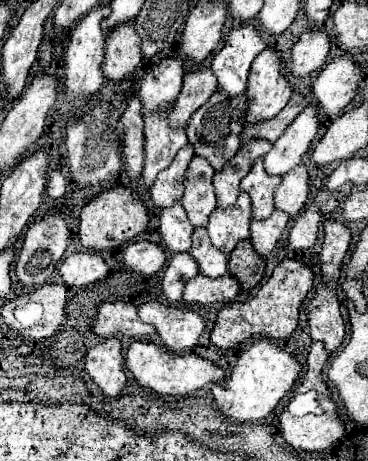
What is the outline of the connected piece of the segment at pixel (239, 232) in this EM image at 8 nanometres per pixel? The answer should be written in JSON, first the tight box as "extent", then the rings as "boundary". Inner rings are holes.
{"extent":[206,192,252,254],"boundary":[[[242,192],[232,208],[216,208],[206,226],[212,246],[216,246],[220,252],[230,254],[240,240],[246,240],[250,236],[250,214],[252,210],[248,204],[248,196],[244,196]]]}

